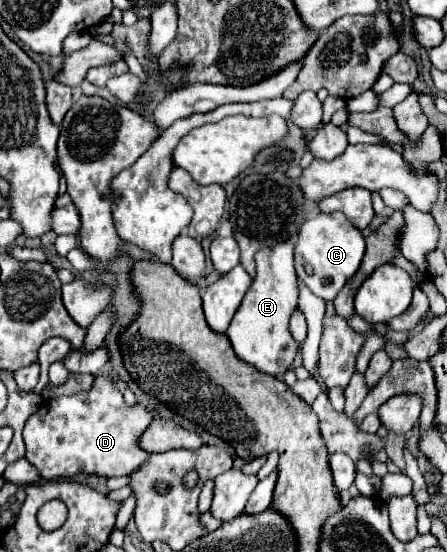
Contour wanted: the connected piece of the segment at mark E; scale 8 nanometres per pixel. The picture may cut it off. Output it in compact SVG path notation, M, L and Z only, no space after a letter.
M278 243L256 255L256 277L242 299L226 335L236 355L268 375L284 375L294 363L300 347L290 333L290 317L298 309L298 275L294 271L294 243Z

